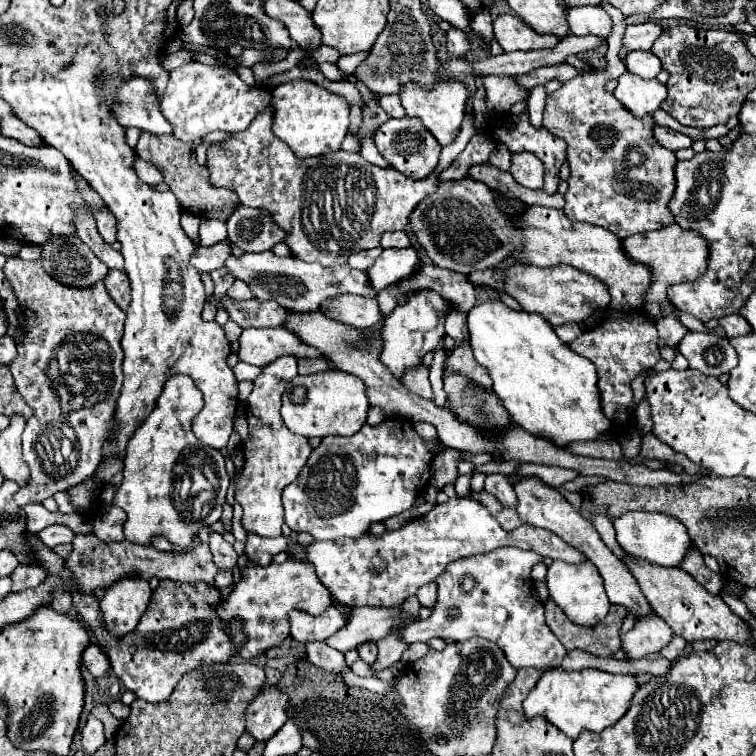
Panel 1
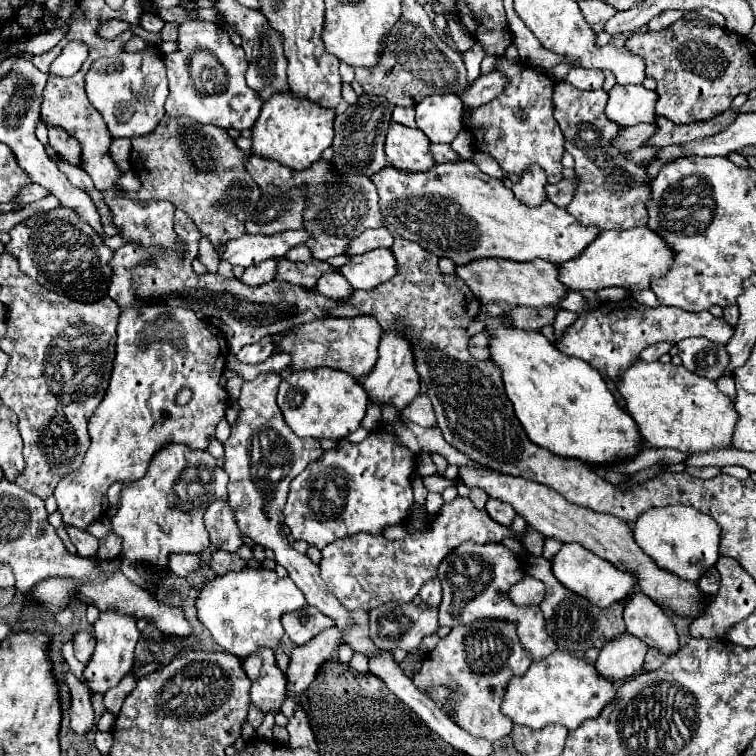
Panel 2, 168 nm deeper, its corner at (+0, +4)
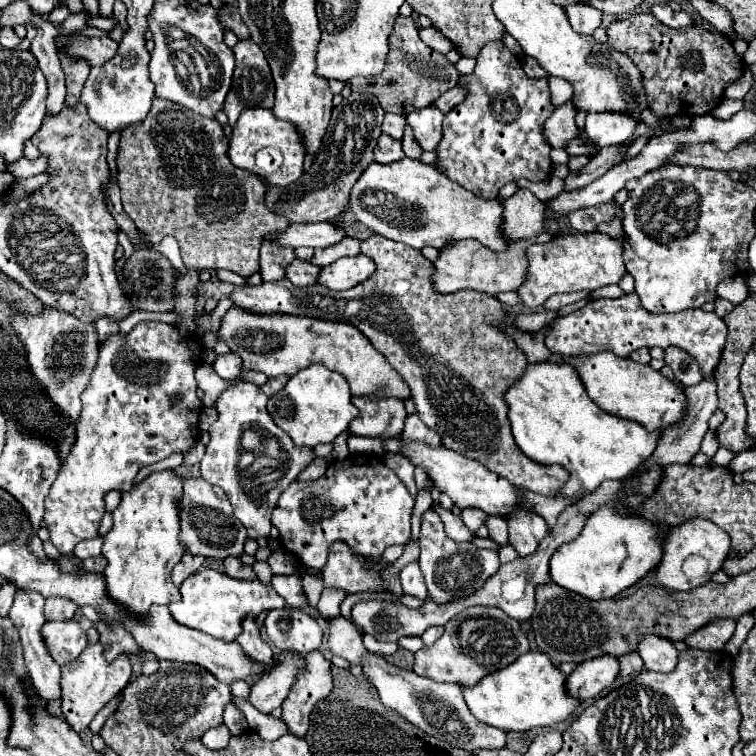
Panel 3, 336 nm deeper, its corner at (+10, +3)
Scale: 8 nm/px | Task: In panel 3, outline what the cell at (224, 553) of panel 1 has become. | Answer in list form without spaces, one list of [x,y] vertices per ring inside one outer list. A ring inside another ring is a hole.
[[[183,477],[183,499],[181,499],[181,541],[187,543],[189,553],[203,555],[203,557],[241,557],[243,555],[243,543],[247,539],[245,527],[237,521],[233,515],[233,507],[221,491],[221,487],[215,487],[207,483],[205,479],[189,479]]]

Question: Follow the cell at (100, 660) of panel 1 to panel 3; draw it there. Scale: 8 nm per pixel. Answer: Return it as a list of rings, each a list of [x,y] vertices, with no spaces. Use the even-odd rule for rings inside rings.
[[[47,621],[43,635],[49,643],[49,651],[59,665],[71,663],[81,655],[87,645],[87,635],[77,621]]]

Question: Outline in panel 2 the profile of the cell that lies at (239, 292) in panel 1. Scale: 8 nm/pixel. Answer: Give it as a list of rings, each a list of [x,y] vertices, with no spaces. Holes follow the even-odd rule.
[[[267,260],[255,266],[249,266],[243,274],[243,282],[249,286],[261,286],[265,282],[271,282],[275,278],[275,260]]]

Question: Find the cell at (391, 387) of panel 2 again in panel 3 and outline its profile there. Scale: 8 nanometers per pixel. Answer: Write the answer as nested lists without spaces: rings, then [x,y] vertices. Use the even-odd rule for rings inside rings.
[[[353,397],[353,405],[359,409],[357,419],[351,421],[351,435],[389,439],[401,433],[403,419],[407,415],[405,405],[397,397]]]

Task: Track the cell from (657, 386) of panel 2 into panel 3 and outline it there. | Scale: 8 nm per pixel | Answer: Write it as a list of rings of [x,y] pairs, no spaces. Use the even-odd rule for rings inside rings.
[[[609,351],[589,357],[567,357],[565,361],[579,371],[589,397],[611,415],[637,421],[647,431],[665,431],[685,419],[685,391],[675,381],[663,377],[649,365],[633,363],[629,357],[621,359]]]

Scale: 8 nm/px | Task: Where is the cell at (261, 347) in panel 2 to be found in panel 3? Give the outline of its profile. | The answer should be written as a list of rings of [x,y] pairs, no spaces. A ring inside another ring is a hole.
[[[233,351],[225,353],[225,355],[217,355],[215,363],[213,363],[213,369],[219,377],[223,379],[235,379],[237,377],[237,369],[241,367],[241,357],[235,355]]]

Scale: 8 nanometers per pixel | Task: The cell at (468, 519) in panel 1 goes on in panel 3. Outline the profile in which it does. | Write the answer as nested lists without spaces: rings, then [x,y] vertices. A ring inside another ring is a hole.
[[[335,541],[329,547],[329,559],[323,573],[323,585],[331,589],[341,589],[347,595],[353,593],[389,593],[387,583],[383,579],[383,571],[391,567],[391,563],[385,563],[383,559],[375,563],[365,563],[361,555],[355,555],[343,541]]]

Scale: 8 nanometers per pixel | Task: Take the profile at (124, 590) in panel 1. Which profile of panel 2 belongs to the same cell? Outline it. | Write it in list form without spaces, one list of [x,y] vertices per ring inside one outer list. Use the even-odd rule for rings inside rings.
[[[101,612],[99,620],[93,626],[97,646],[91,656],[91,660],[85,666],[85,682],[89,686],[91,694],[105,694],[109,688],[117,686],[125,674],[129,674],[133,662],[135,662],[135,646],[139,640],[139,630],[135,626],[135,618],[125,616],[125,614],[115,614],[115,612]]]

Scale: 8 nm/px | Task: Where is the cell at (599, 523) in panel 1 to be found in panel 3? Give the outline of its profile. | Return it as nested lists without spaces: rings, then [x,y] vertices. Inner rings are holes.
[[[710,430],[703,438],[700,450],[706,454],[709,458],[712,458],[719,448],[718,438],[714,430]]]

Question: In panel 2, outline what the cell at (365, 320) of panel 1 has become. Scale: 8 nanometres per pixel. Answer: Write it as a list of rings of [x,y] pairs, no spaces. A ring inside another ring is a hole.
[[[323,274],[323,278],[319,278],[317,286],[315,286],[323,296],[327,298],[335,298],[335,300],[347,300],[353,292],[353,288],[349,286],[349,282],[339,274]]]

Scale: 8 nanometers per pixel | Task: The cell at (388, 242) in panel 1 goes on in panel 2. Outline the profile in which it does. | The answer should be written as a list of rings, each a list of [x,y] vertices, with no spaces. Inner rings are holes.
[[[385,226],[375,228],[375,230],[365,230],[361,236],[351,240],[351,246],[347,246],[347,252],[343,252],[343,254],[357,256],[357,254],[365,254],[375,248],[389,248],[391,242],[393,242],[393,236]]]

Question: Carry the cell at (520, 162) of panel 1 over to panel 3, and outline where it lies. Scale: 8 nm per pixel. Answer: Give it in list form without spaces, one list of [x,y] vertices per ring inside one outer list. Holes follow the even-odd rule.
[[[517,189],[511,197],[503,199],[505,215],[503,227],[511,239],[529,239],[541,233],[541,221],[547,205],[539,201],[529,189]]]

